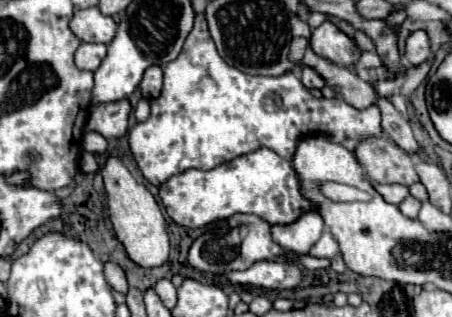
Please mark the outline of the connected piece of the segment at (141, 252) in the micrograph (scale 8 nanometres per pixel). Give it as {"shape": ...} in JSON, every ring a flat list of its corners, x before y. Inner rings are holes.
{"shape":[[110,157,106,165,102,167,102,177,104,177,104,187,108,195,108,213,110,221,114,225,114,233,118,241,124,245,128,257,138,263,140,267,160,267,168,261,170,253,170,237,166,231,166,219,154,199,154,195,136,179,130,175,126,165]]}

